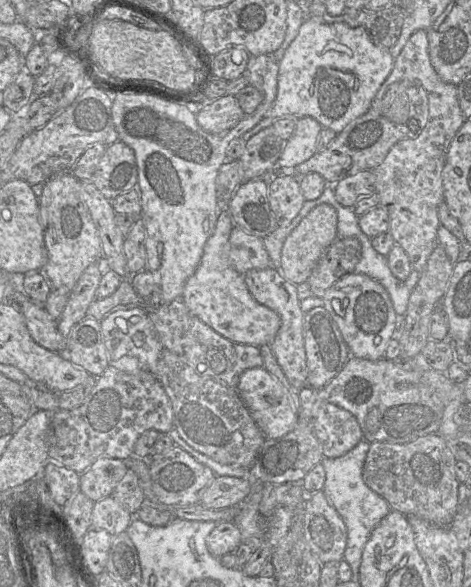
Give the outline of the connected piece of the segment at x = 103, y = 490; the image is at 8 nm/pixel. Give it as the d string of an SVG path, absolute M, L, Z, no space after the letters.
M99 457L80 474L79 489L93 502L110 496L128 469L126 461L119 458Z

